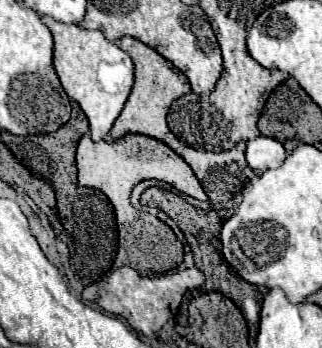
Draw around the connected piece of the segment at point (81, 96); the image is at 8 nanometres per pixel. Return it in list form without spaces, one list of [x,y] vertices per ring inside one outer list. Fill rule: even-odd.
[[[41,16],[41,20],[51,30],[55,40],[53,64],[61,86],[71,100],[77,100],[89,120],[89,134],[93,142],[99,142],[109,134],[131,92],[133,62],[127,52],[123,52],[117,44],[109,42],[99,30],[85,30],[75,24],[67,26],[53,20],[51,16]]]

